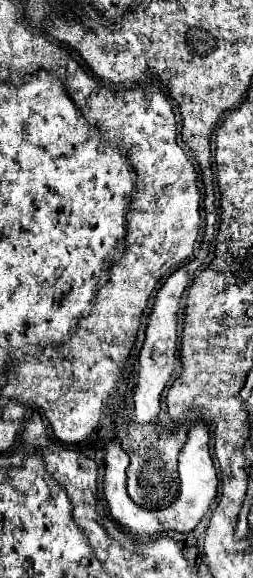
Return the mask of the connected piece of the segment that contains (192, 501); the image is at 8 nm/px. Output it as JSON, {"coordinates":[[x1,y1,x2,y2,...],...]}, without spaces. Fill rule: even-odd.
{"coordinates":[[197,420,193,424,193,428,189,430,189,438,183,446,183,450,179,452,179,476,183,480,181,486,181,494,177,498,177,502,173,502,169,508,165,510,145,510,141,506,137,506,129,494,127,494,127,475,126,470,129,466,129,456,125,454,125,450,121,448,121,444,117,440,111,440,105,444,105,478,103,478,103,494,105,500,109,504,111,516,123,526,127,528,133,536,137,538,149,538,149,536,159,536,165,530,177,530,177,532,191,532,201,518,205,516,205,512,209,510,211,500,217,494,217,474,215,468,211,466,211,454,209,454,209,426,203,420]]}

